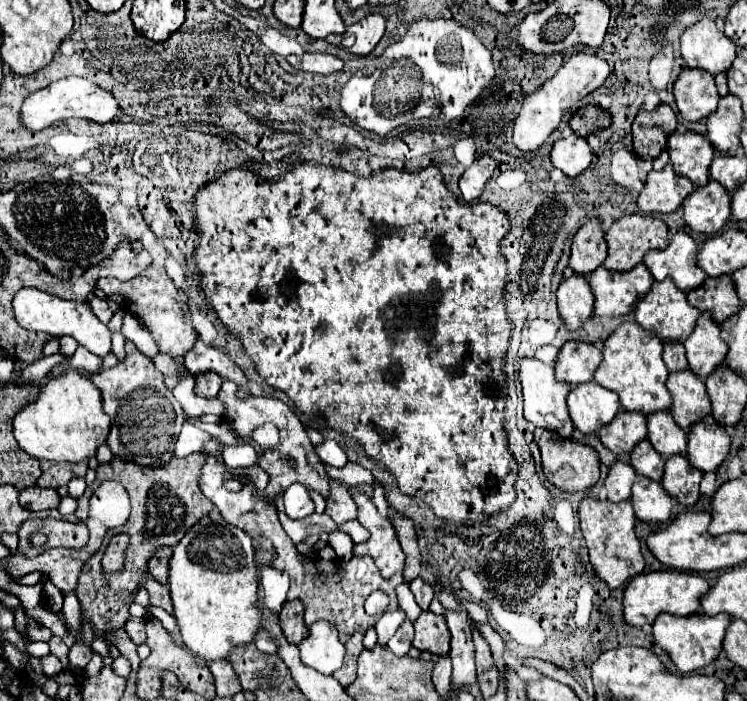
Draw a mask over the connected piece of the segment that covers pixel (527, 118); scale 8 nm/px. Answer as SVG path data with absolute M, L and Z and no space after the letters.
M589 51L573 53L551 79L547 79L537 91L529 93L523 99L523 107L521 107L521 111L515 119L515 127L513 127L513 143L523 151L539 149L547 141L551 131L557 129L561 117L579 99L583 99L585 95L589 95L591 91L601 87L605 83L605 79L609 77L609 73L611 73L609 63L605 59L601 59L597 53L589 53Z

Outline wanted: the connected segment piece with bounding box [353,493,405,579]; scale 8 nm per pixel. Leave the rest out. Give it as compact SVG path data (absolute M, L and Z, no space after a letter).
M361 493L355 495L355 503L359 507L359 523L371 533L367 541L355 545L355 555L371 555L385 579L393 577L395 573L403 573L405 553L397 541L397 535L389 519L381 517L373 501L369 497L363 497Z

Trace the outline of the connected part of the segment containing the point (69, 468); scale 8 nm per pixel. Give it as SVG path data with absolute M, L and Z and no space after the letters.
M87 461L73 463L73 465L71 463L57 463L41 473L41 477L37 479L37 485L55 489L59 485L67 485L69 479L75 475L85 475L85 471L87 471Z

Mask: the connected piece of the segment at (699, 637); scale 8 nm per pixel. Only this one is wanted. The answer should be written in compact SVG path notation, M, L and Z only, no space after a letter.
M661 613L653 623L653 637L655 643L667 651L671 657L677 673L691 673L695 669L701 669L709 665L721 651L721 641L725 637L725 629L729 625L727 615L705 615L705 613L693 613L687 617L677 617L671 613Z

